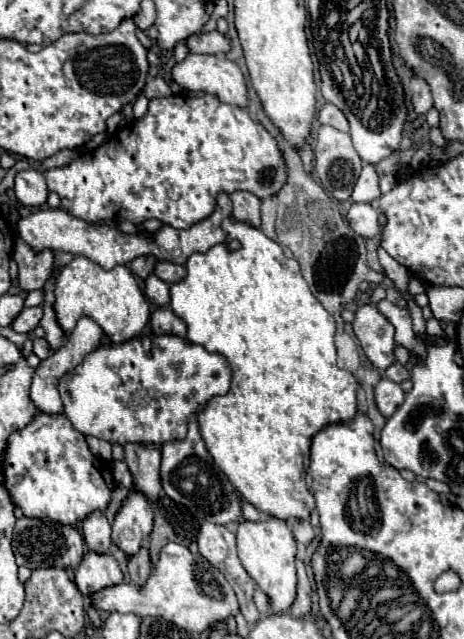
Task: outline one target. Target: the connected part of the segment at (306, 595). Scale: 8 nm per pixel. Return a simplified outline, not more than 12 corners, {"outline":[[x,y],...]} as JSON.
{"outline":[[296,560],[298,594],[288,614],[294,618],[310,614],[312,606],[306,568]]}

